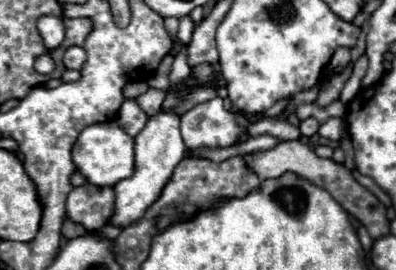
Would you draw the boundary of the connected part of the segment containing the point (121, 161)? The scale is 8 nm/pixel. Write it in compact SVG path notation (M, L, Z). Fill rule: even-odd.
M102 122L84 128L74 142L72 160L78 172L94 186L116 186L120 180L132 176L134 168L134 138L128 136L116 122Z

